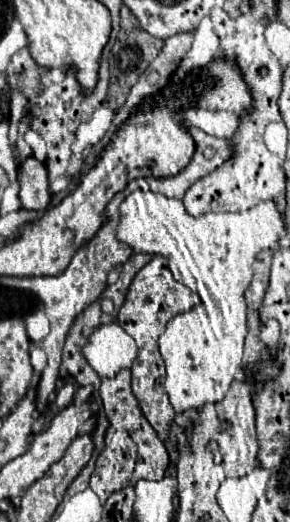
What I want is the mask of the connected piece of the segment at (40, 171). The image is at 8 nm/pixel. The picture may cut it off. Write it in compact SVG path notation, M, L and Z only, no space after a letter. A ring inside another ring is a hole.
M34 155L20 165L20 201L24 209L44 211L50 205L50 187L48 187L48 169L46 163L38 161Z

